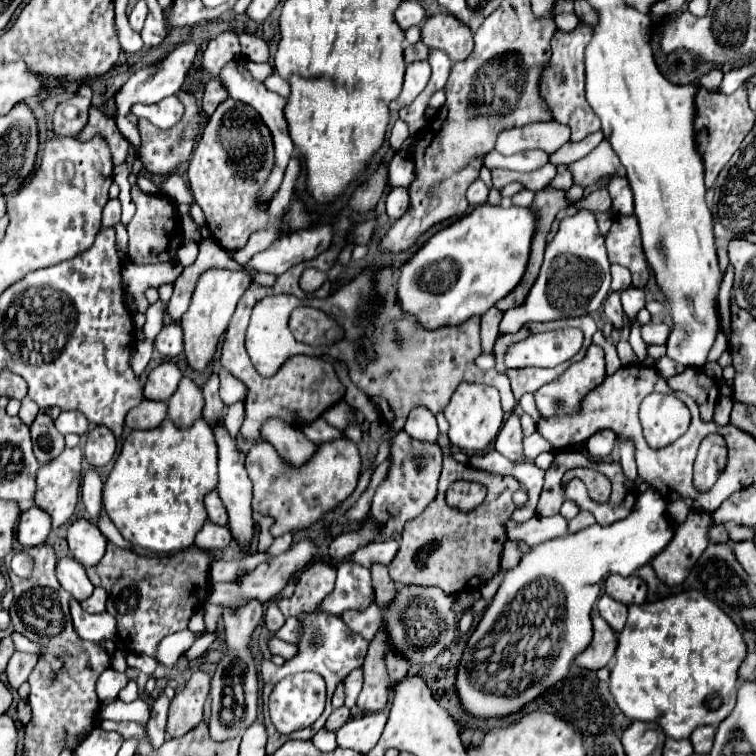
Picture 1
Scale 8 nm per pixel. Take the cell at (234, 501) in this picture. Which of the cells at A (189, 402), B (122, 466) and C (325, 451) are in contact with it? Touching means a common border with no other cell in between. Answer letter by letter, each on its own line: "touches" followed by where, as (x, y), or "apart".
A: apart
B: touches (217, 457)
C: touches (250, 480)

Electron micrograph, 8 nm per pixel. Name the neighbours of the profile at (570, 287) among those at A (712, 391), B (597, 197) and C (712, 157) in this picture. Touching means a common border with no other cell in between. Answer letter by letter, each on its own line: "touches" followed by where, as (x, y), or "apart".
A: apart
B: touches (587, 209)
C: apart

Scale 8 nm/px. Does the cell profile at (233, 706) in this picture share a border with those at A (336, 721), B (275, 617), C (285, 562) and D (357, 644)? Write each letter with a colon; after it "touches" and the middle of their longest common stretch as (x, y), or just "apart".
A: apart
B: touches (263, 614)
C: touches (244, 605)
D: touches (260, 678)

